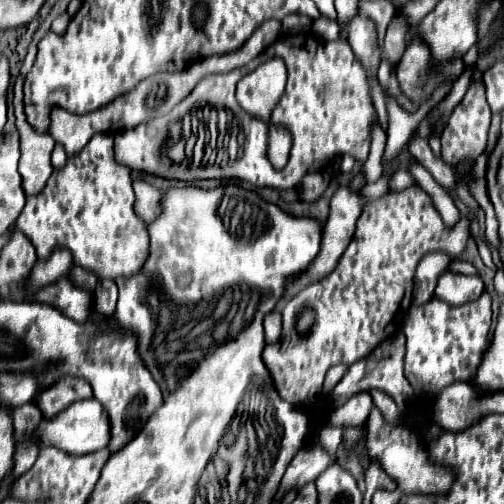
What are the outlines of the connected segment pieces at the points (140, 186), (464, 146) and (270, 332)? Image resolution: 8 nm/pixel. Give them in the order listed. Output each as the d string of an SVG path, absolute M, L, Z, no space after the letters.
M142 176L136 178L134 190L136 190L136 212L150 224L160 212L162 192L152 184L148 184Z
M470 80L470 86L462 98L462 102L452 110L444 130L442 130L442 160L446 164L458 166L464 160L476 160L486 150L488 140L488 128L490 128L492 112L486 102L486 88L482 80Z
M278 310L266 314L264 336L266 336L266 342L276 342L280 338L280 312Z

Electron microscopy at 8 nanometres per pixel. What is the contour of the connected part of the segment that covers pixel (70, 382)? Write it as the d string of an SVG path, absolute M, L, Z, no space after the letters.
M64 376L62 380L58 380L58 384L52 384L44 392L40 392L40 396L34 400L34 404L42 410L42 414L46 418L52 418L68 404L90 398L90 396L92 396L92 388L86 380L74 378L74 376Z

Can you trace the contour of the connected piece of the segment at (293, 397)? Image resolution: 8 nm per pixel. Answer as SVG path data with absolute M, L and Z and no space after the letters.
M410 186L402 192L390 192L374 202L368 202L334 272L316 284L310 284L286 304L282 310L282 340L278 340L278 344L264 344L262 362L266 364L280 398L294 406L310 402L322 394L322 382L330 366L352 364L362 356L368 356L374 346L386 338L386 328L390 322L394 322L394 312L398 312L398 304L402 302L402 286L412 290L414 272L422 256L428 252L446 252L450 258L456 258L466 248L468 238L470 218L462 216L452 228L446 226L432 204L432 198L420 186Z

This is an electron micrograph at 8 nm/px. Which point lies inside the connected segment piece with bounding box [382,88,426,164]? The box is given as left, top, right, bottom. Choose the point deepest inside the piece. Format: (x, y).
(401, 123)

